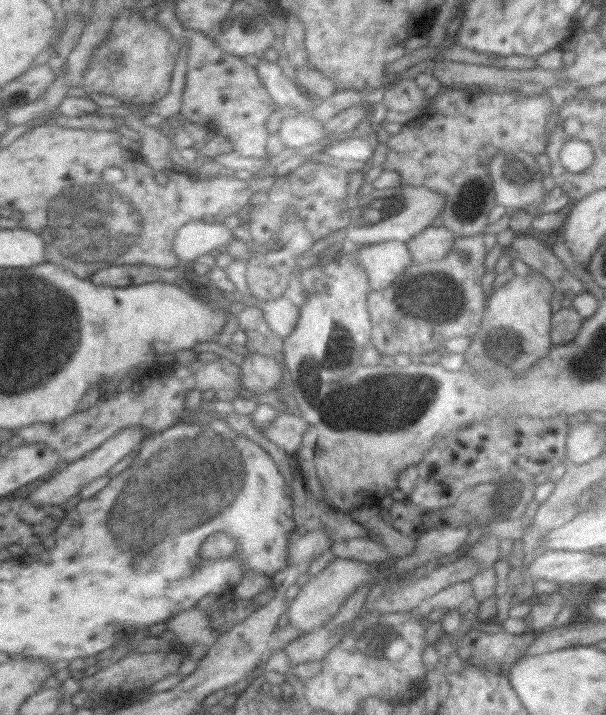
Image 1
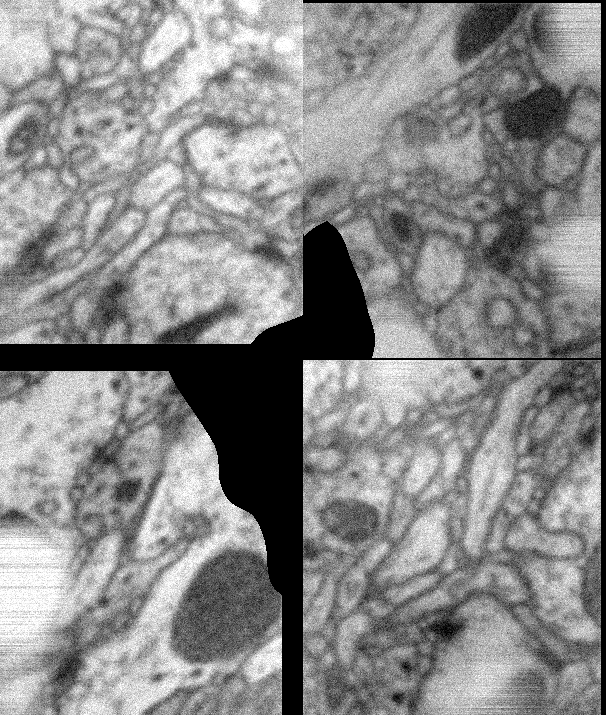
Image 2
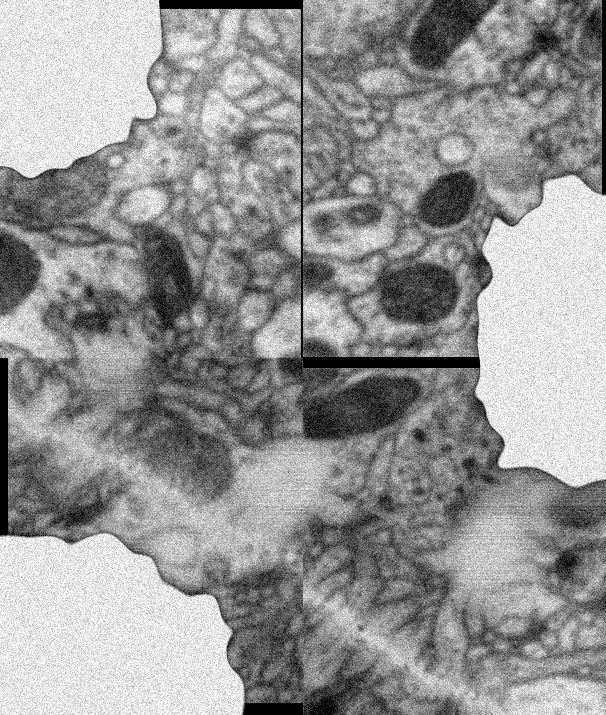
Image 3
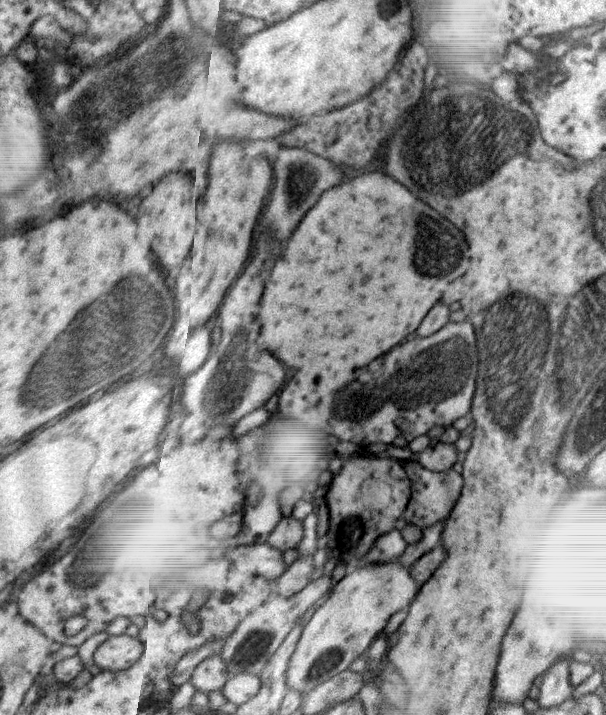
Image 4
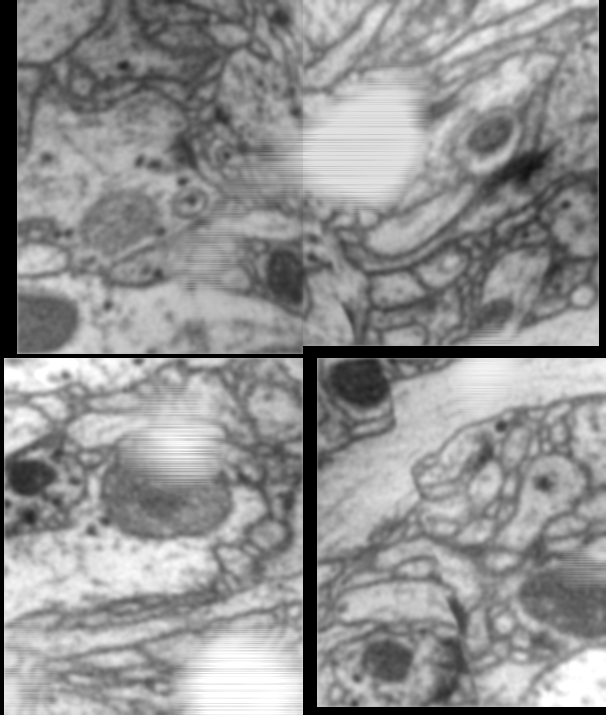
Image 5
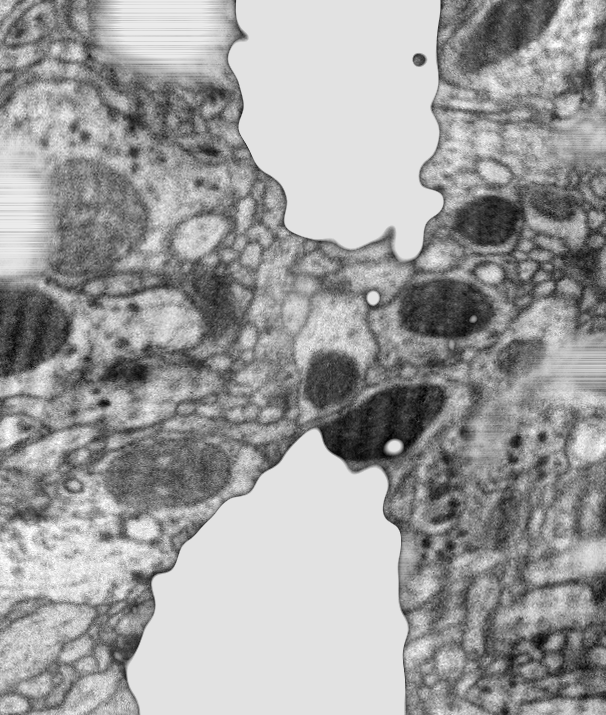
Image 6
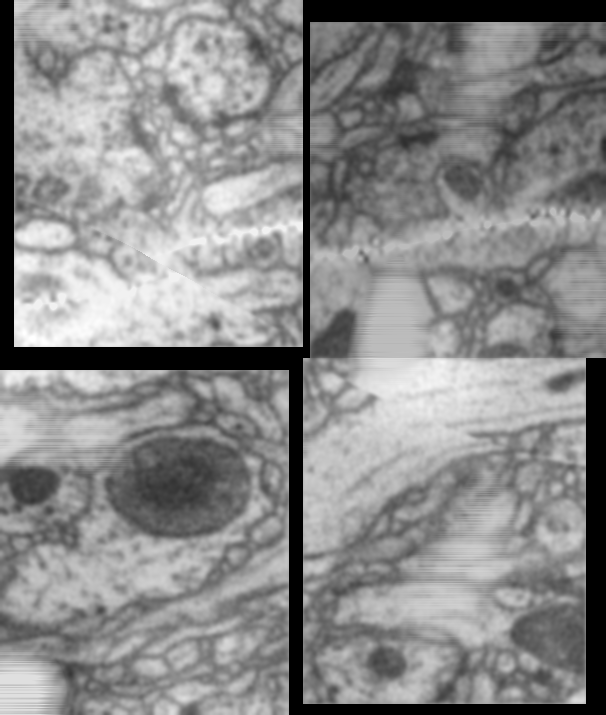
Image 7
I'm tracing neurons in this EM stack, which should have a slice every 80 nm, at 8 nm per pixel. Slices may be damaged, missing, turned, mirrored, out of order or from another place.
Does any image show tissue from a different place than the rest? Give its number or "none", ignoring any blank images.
4

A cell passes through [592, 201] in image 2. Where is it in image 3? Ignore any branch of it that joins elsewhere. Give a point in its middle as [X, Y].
[346, 228]

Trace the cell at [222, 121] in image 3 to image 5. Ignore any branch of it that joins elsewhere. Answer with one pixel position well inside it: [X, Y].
[257, 100]

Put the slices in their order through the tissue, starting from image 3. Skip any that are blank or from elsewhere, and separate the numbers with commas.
3, 6, 1, 2, 5, 7

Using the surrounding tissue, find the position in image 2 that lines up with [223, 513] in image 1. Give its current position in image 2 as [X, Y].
[585, 570]

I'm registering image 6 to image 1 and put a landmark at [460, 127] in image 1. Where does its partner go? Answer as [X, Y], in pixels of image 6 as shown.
[462, 147]

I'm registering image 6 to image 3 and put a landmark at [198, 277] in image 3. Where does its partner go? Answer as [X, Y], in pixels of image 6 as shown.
[248, 302]

